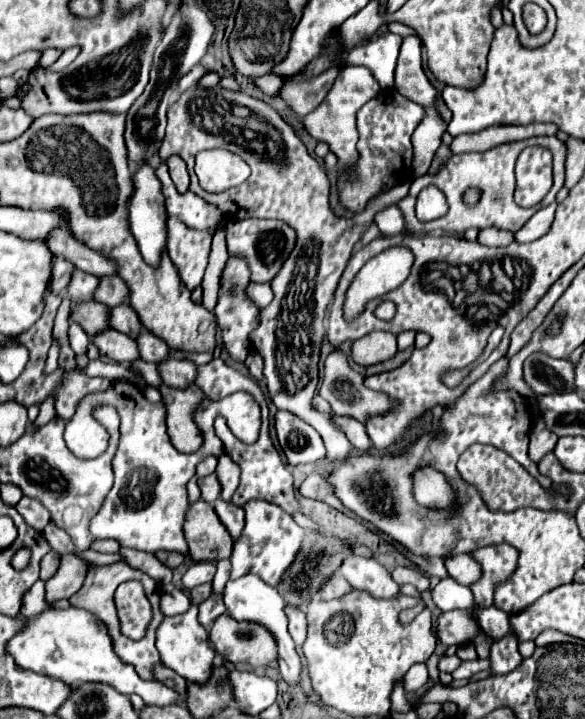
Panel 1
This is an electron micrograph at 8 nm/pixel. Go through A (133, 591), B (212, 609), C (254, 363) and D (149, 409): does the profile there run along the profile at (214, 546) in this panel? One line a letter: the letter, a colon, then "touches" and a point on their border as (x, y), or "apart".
A: apart
B: apart
C: apart
D: touches (183, 528)

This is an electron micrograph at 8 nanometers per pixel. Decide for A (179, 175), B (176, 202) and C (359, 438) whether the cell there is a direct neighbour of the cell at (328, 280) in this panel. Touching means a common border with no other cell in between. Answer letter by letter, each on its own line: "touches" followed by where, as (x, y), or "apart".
A: touches (185, 164)
B: touches (208, 201)
C: touches (344, 433)

